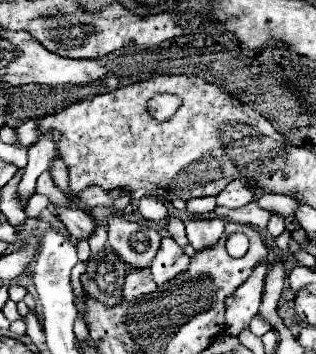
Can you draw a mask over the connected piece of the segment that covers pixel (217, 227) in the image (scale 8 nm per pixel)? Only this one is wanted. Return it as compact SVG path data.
M189 218L189 220L185 220L187 238L195 250L213 248L213 244L217 244L217 240L223 236L223 226L225 226L225 222L221 218L211 218L211 220Z

